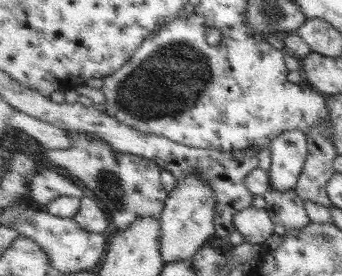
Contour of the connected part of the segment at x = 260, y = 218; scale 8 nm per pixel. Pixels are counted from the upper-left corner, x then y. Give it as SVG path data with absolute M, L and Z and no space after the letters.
M250 207L234 216L234 224L245 241L264 244L274 234L275 221L265 208Z

